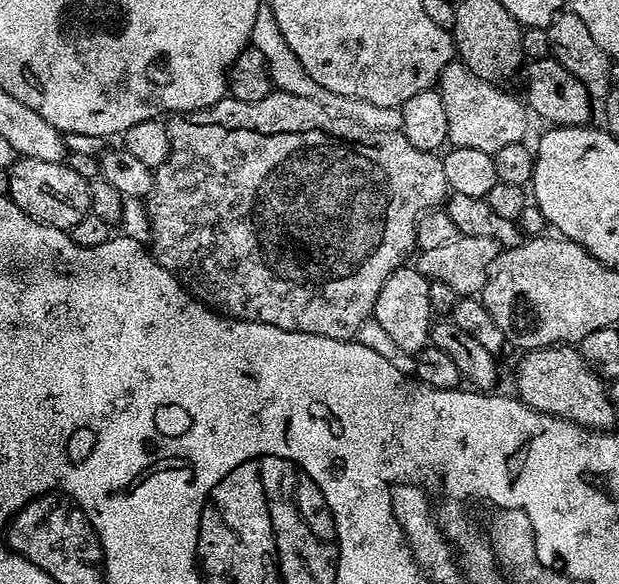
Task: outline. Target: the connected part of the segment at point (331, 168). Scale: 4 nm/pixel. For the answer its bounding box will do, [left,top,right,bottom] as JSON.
[145,90,449,340]

